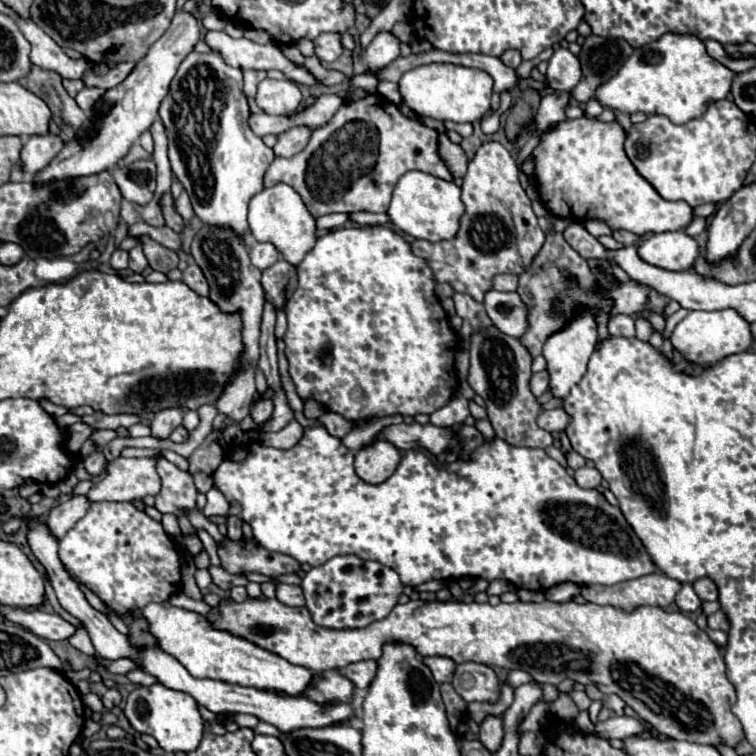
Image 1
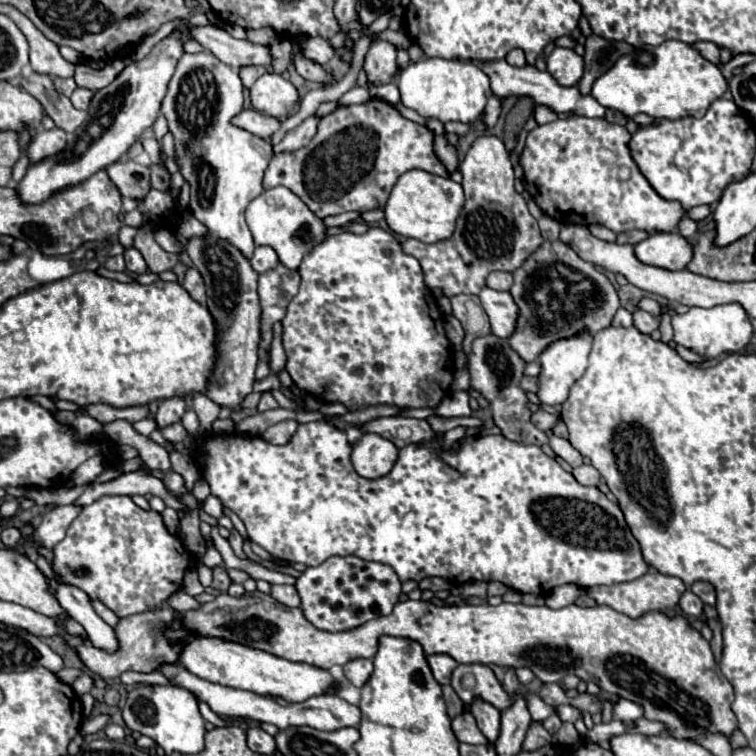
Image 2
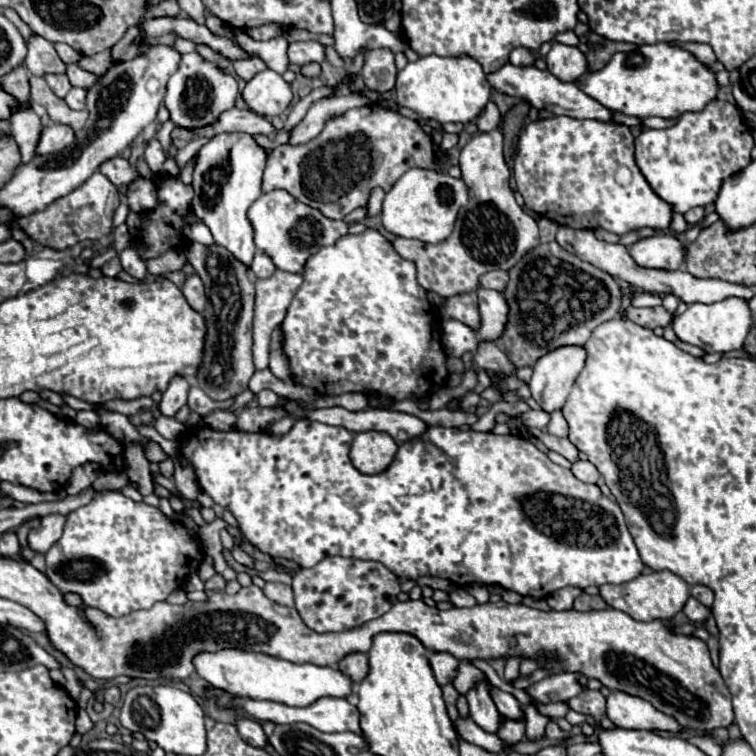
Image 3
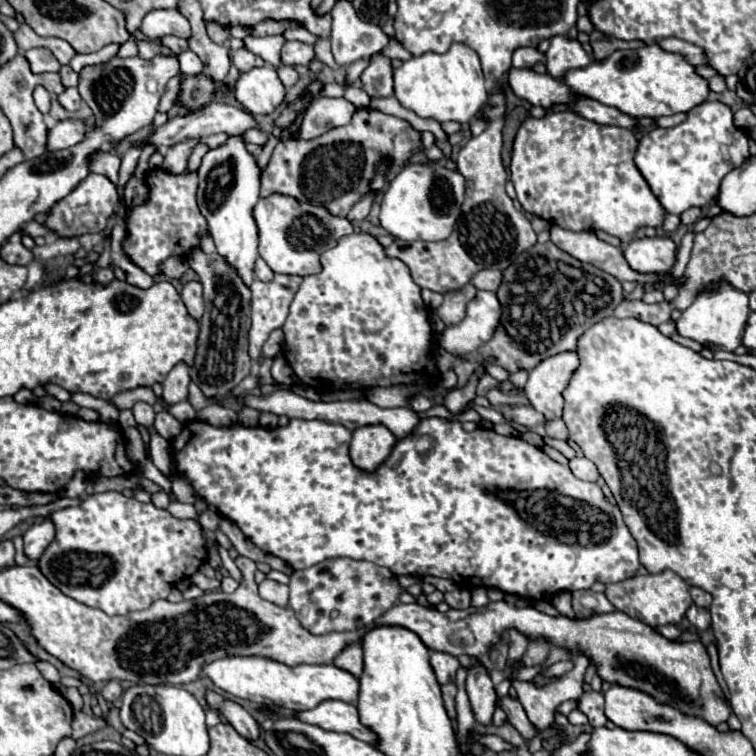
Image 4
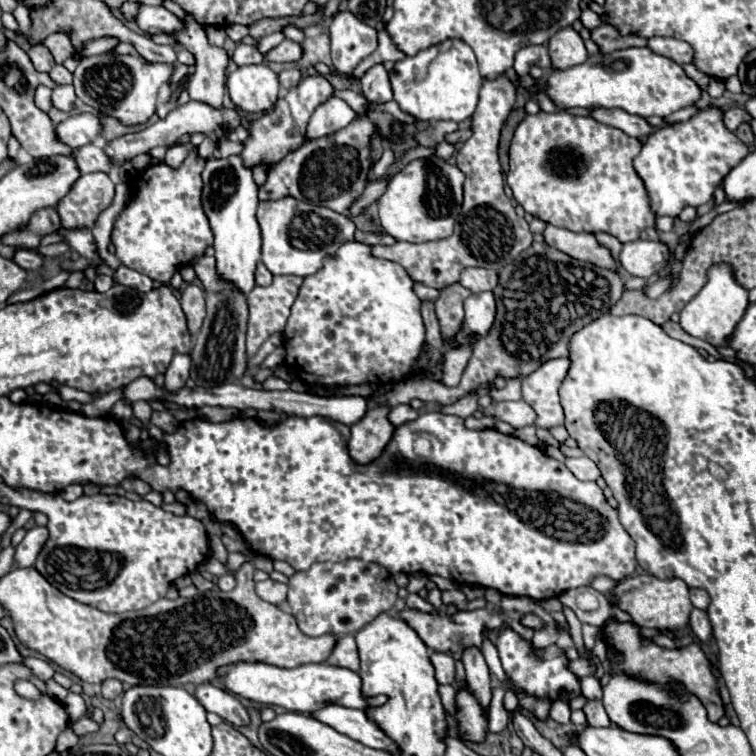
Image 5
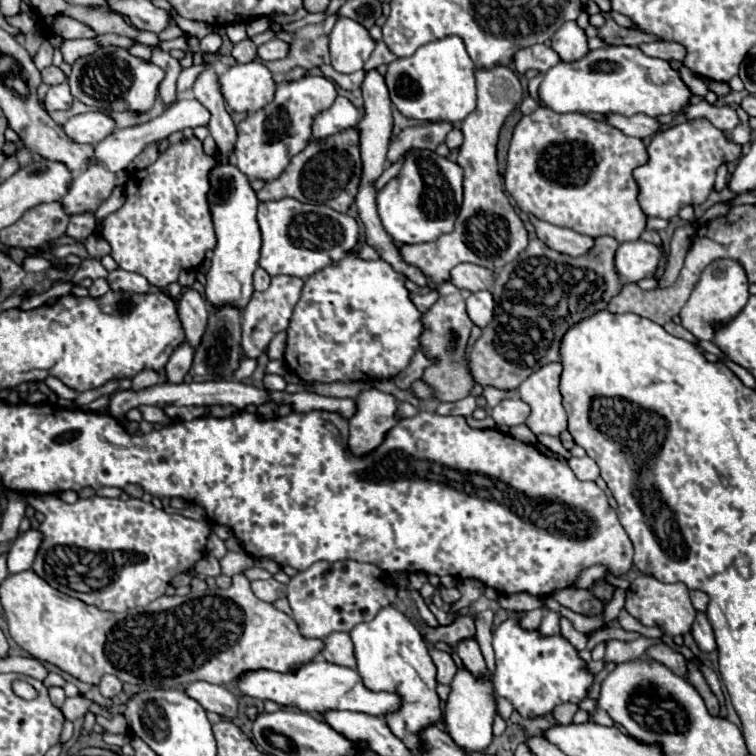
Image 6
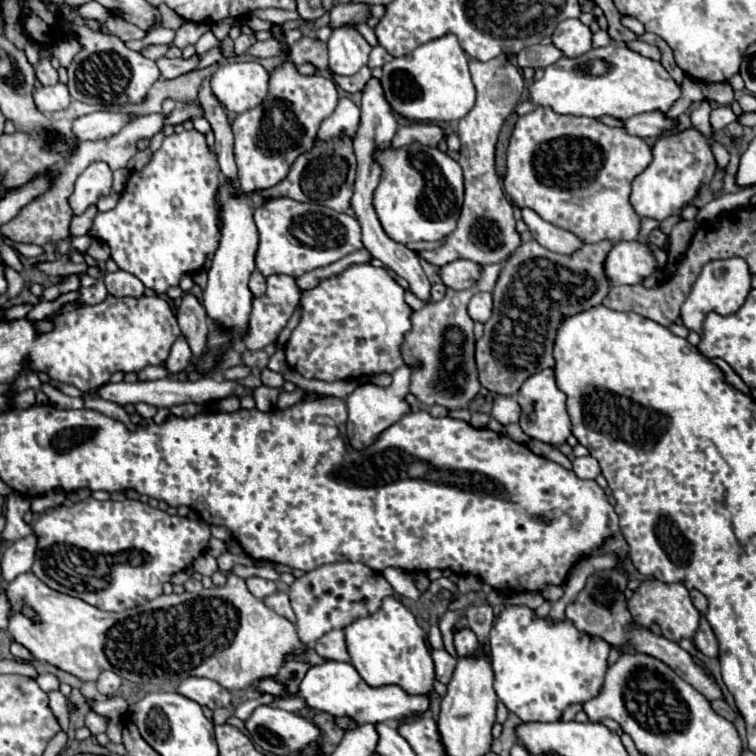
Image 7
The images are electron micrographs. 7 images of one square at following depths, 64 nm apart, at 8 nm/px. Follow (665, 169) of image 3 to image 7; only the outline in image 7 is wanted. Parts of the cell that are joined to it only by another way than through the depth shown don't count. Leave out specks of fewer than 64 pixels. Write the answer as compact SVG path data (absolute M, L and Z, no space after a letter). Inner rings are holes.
M696 128L658 138L656 146L652 148L652 154L654 160L650 162L650 166L632 182L630 204L638 216L664 220L674 212L682 210L684 206L688 206L698 196L700 186L712 180L716 160L710 152L706 138Z

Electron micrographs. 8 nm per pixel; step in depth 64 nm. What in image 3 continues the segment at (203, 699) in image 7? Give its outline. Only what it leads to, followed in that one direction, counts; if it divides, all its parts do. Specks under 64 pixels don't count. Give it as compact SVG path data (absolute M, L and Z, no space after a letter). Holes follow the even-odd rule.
M246 716L236 718L236 728L238 728L242 740L246 740L250 746L260 748L260 746L264 746L268 742L262 726L256 720L252 720L252 718L246 718Z

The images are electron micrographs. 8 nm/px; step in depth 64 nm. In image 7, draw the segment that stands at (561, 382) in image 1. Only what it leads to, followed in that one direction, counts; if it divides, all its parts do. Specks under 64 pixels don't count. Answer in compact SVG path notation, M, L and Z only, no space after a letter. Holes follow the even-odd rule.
M546 370L546 372L538 372L538 374L530 376L530 380L526 380L522 384L516 400L520 404L518 424L526 436L540 440L544 444L556 446L556 448L560 448L568 440L568 436L572 434L570 432L572 426L570 426L570 418L566 412L566 396L556 386L554 370Z

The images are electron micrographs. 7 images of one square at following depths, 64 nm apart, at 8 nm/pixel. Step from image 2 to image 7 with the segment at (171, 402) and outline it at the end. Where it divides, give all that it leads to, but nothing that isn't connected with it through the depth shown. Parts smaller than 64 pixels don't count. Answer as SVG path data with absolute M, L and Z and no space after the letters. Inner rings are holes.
M182 334L182 336L174 342L174 346L172 346L172 350L170 350L170 356L168 356L168 360L166 360L166 368L168 368L172 374L178 374L178 372L182 372L182 370L190 364L190 360L192 360L192 356L190 356L190 346L188 346L188 342L186 342L186 336Z

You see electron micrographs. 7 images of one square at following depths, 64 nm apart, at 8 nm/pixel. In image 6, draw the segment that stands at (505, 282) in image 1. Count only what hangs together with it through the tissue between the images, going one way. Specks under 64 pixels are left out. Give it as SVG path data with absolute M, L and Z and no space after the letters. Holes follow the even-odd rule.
M464 262L450 270L450 282L456 288L466 288L470 292L478 292L478 290L488 290L494 284L494 276L484 266Z

